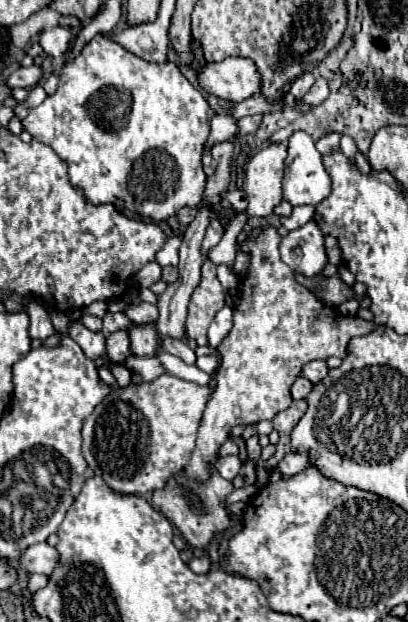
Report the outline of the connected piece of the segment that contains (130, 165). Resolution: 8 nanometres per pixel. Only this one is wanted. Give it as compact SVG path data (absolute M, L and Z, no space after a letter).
M97 34L83 50L81 54L63 66L61 74L59 74L59 90L53 94L53 96L47 96L45 102L37 108L33 108L27 118L23 120L23 130L27 130L35 140L51 146L69 166L69 178L71 178L71 184L81 188L87 196L87 200L91 204L105 204L105 202L111 202L113 206L117 208L127 208L131 212L137 212L141 216L147 216L155 222L161 222L161 220L167 220L171 216L177 214L177 210L181 206L197 206L203 198L203 192L205 192L205 184L207 184L207 176L201 168L201 156L203 156L203 146L205 146L205 140L209 136L209 122L213 118L213 110L211 106L207 104L205 96L179 72L179 68L173 64L173 62L163 62L163 64L157 64L157 62L147 62L143 58L137 58L133 54L129 54L121 44L117 44L111 36L103 36L103 34Z

